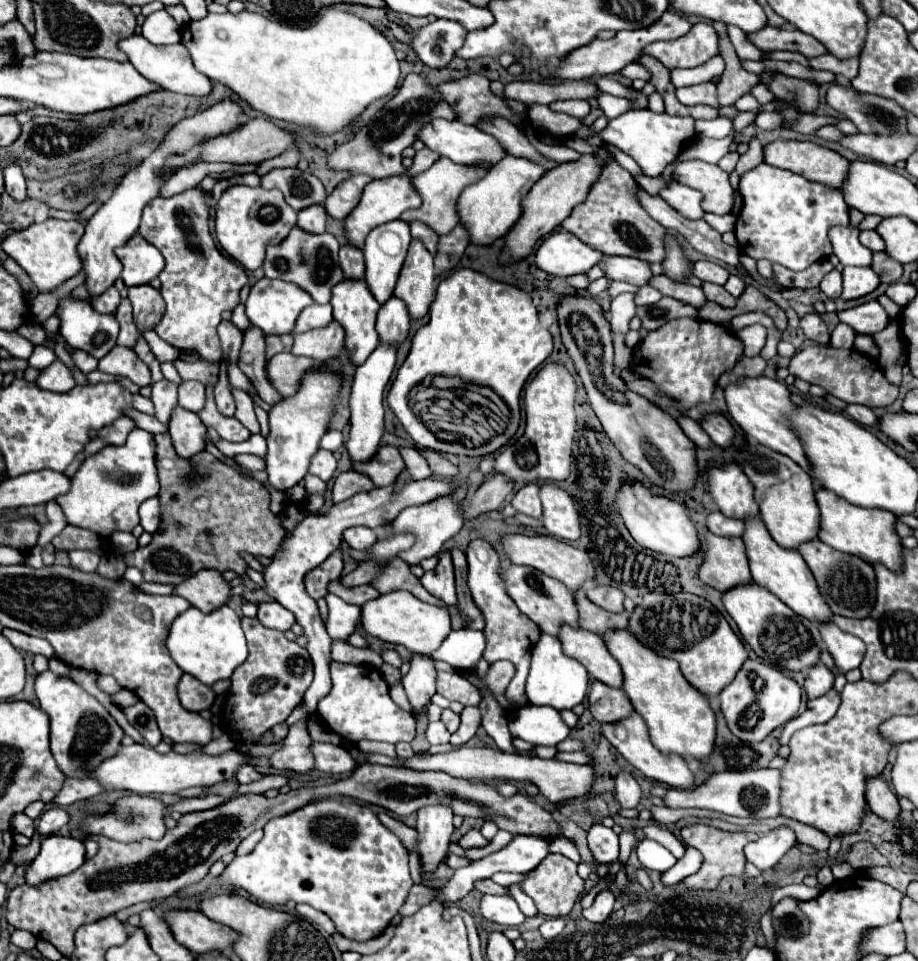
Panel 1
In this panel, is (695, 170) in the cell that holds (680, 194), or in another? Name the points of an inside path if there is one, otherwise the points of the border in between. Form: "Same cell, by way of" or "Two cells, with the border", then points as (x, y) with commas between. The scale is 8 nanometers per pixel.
Two cells, with the border (676, 182), (685, 184), (687, 185), (687, 187), (692, 187), (693, 189), (700, 191), (704, 195), (703, 206), (706, 213)

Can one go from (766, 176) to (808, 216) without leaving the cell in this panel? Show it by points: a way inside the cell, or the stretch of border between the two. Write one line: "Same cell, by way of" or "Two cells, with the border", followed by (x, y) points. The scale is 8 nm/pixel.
Same cell, by way of (800, 204)

